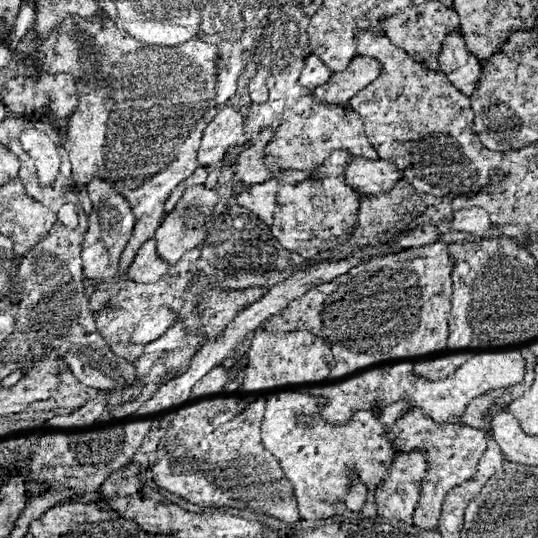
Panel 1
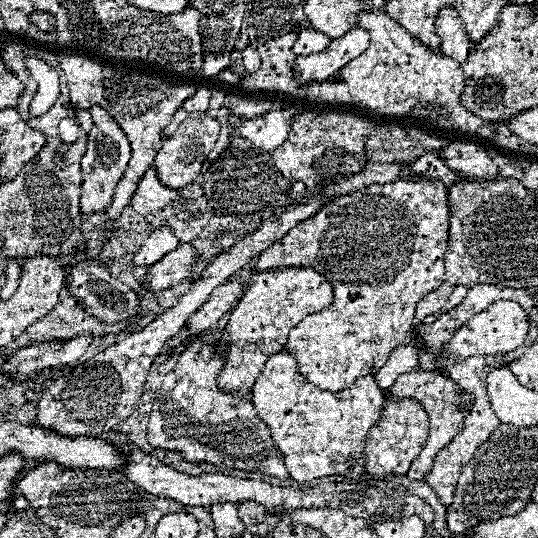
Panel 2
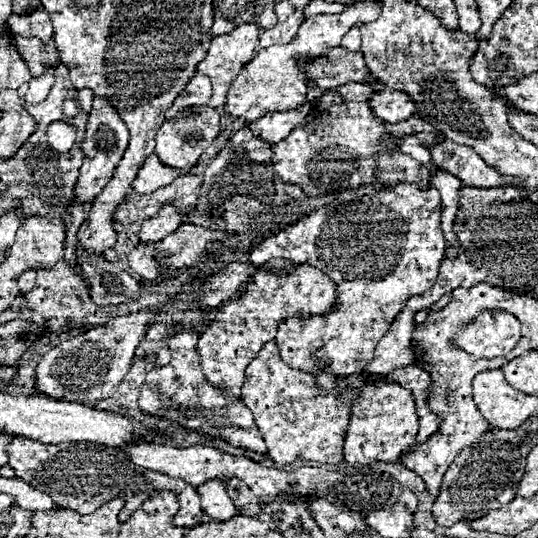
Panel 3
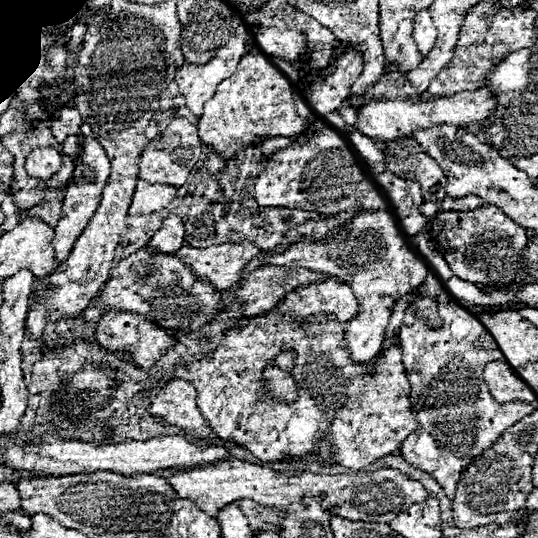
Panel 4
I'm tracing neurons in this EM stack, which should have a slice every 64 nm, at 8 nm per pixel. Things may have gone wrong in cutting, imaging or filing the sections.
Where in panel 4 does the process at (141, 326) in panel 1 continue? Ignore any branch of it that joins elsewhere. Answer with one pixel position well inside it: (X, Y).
(170, 237)

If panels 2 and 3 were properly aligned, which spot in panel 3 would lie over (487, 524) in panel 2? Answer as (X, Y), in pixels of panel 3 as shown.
(470, 518)

